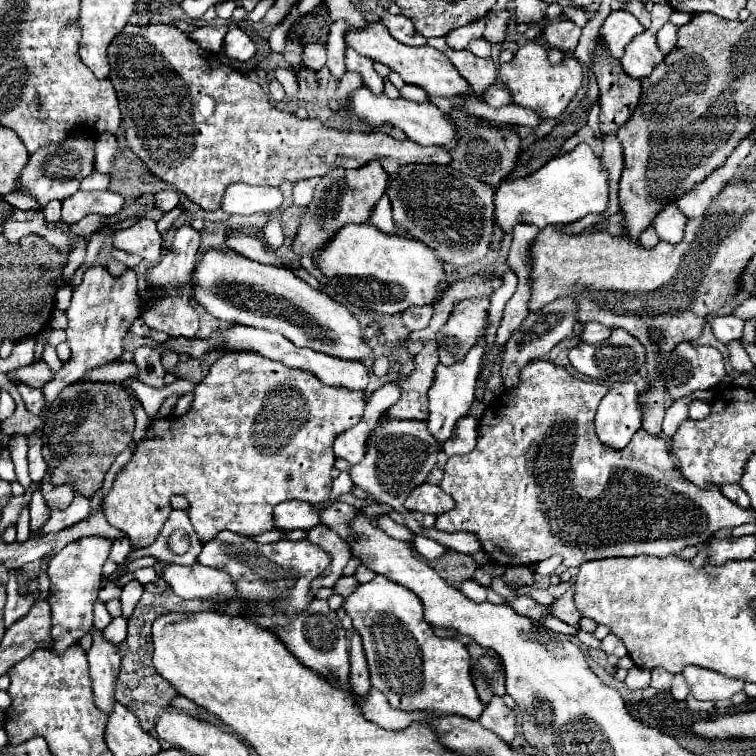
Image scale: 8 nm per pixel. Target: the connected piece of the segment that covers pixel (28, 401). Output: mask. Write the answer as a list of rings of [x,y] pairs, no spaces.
[[[17,384],[17,388],[19,388],[19,394],[21,394],[27,410],[33,412],[33,414],[41,414],[43,390],[41,388],[31,388],[31,386],[25,386],[25,384]]]

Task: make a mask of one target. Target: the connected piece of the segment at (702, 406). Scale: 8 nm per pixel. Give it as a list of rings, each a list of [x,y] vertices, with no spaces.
[[[699,400],[691,402],[691,406],[689,406],[689,418],[691,420],[703,420],[703,418],[707,418],[707,414],[711,414],[711,404],[699,402]]]

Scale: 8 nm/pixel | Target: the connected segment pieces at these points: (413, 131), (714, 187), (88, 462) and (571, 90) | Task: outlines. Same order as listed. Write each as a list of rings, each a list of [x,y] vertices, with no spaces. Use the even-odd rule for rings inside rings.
[[[361,86],[355,92],[351,92],[351,114],[363,122],[367,122],[369,126],[383,126],[383,124],[391,124],[395,128],[401,128],[409,140],[421,144],[421,146],[443,146],[443,148],[453,148],[455,146],[455,138],[457,138],[457,130],[455,126],[443,116],[443,112],[431,104],[431,102],[411,102],[405,98],[397,98],[391,100],[389,96],[385,96],[383,92],[379,96],[375,96],[371,92],[371,88]]]
[[[747,136],[735,150],[733,154],[727,158],[727,162],[723,164],[723,168],[715,170],[711,176],[707,176],[695,190],[683,194],[675,206],[685,214],[685,216],[701,216],[707,206],[711,204],[711,200],[721,192],[721,188],[735,176],[739,164],[745,160],[745,156],[749,154],[753,146],[753,140]]]
[[[79,380],[63,388],[55,404],[43,410],[43,458],[53,468],[53,486],[71,482],[85,496],[101,488],[103,476],[117,454],[131,444],[131,432],[135,428],[133,402],[133,392],[115,382]]]
[[[527,42],[517,50],[511,62],[499,66],[499,78],[509,88],[515,104],[535,110],[541,118],[557,118],[581,88],[583,68],[575,56],[565,56],[561,64],[551,66],[545,46]]]

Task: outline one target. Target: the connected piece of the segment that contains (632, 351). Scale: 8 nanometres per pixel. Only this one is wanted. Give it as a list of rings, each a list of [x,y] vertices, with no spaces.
[[[613,328],[611,336],[603,344],[579,342],[577,346],[573,346],[569,350],[569,362],[579,374],[585,374],[589,378],[597,378],[605,382],[625,382],[633,374],[637,374],[639,368],[645,364],[645,348],[643,344],[639,344],[639,340],[635,340],[635,336],[625,332],[623,328],[619,330]]]

